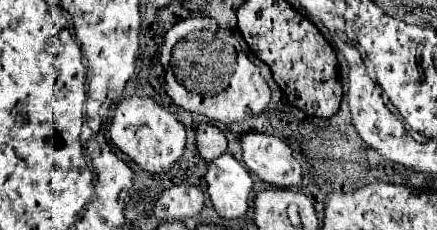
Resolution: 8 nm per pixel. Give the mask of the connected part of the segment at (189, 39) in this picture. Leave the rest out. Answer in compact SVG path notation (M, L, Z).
M189 17L175 23L161 47L161 65L165 69L165 91L175 105L185 111L205 115L211 121L235 123L261 115L269 101L271 89L259 75L259 67L247 57L241 35L221 29L211 17Z

